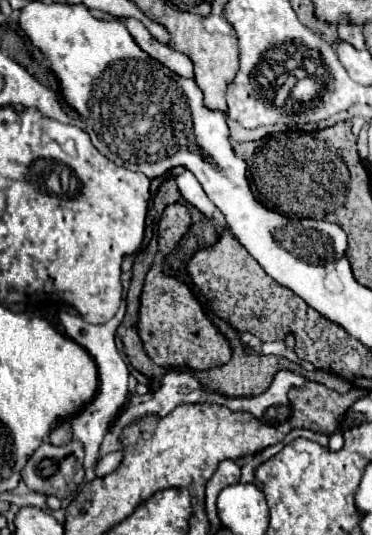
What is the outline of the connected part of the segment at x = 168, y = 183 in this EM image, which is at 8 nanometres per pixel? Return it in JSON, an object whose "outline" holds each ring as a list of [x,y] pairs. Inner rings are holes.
{"outline":[[[168,178],[168,180],[164,180],[164,184],[158,188],[154,206],[166,206],[166,204],[170,204],[170,202],[178,202],[178,200],[180,200],[178,188],[176,188],[174,180],[172,180],[172,178]]]}

